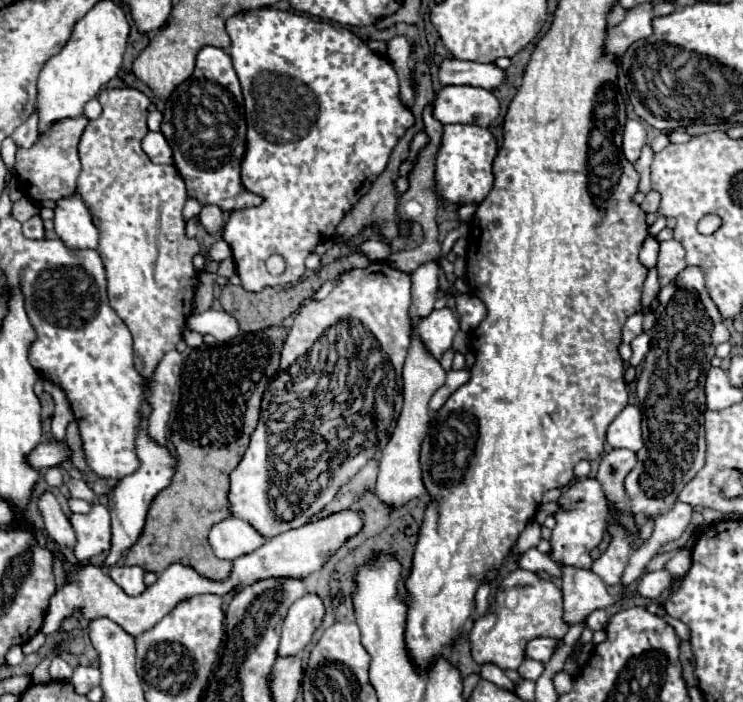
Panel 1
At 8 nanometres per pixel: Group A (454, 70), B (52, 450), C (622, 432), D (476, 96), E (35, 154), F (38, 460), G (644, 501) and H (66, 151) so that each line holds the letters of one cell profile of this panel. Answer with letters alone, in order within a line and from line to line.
A
B F
C
D
E H
G

